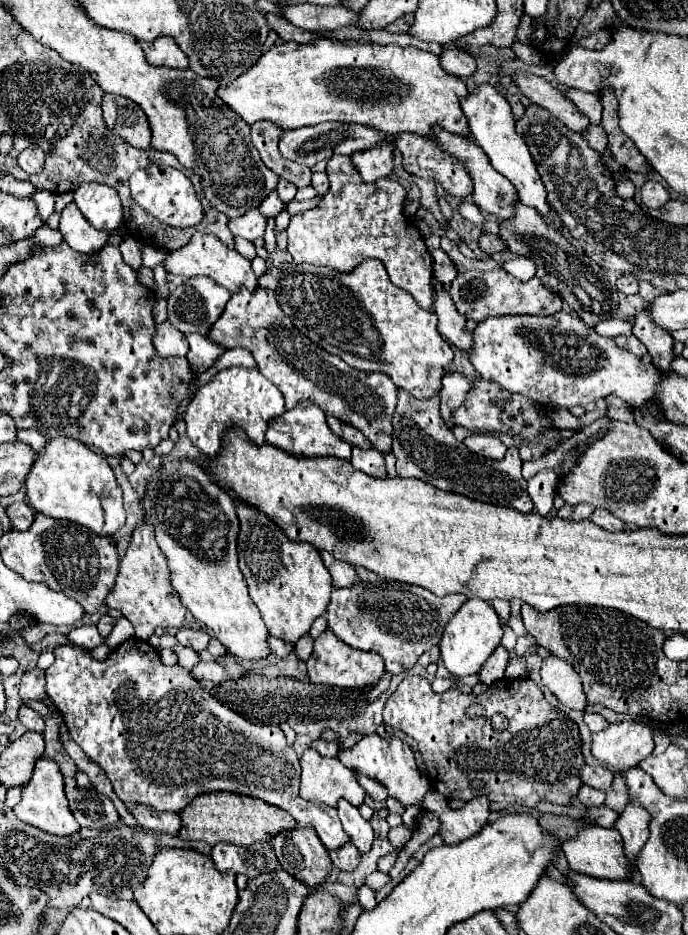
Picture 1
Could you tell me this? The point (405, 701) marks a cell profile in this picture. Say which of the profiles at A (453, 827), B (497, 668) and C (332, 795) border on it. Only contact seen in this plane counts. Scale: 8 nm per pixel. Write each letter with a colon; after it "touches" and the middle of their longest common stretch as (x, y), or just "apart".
A: touches (481, 794)
B: touches (496, 681)
C: apart

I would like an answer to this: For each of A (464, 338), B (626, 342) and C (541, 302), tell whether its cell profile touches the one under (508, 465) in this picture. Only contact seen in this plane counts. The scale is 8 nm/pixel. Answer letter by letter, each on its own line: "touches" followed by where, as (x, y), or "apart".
A: apart
B: apart
C: apart

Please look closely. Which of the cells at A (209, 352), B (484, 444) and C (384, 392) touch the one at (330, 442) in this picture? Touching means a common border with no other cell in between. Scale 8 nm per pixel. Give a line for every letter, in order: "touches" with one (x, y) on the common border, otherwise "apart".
A: apart
B: apart
C: touches (310, 402)

